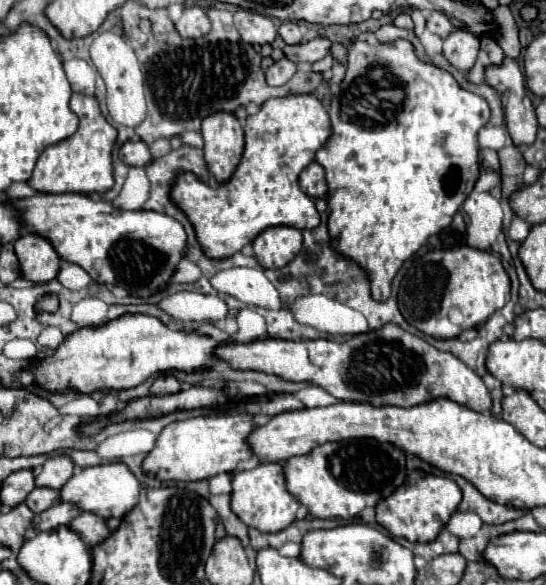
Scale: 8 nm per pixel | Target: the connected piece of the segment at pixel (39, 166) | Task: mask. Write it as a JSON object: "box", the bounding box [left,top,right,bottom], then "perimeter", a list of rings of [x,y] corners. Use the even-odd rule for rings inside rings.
{"box":[27,94,117,194],"perimeter":[[[73,94],[71,96],[71,110],[79,116],[79,130],[53,146],[47,146],[27,180],[27,184],[37,192],[61,194],[61,192],[77,192],[77,194],[103,194],[113,186],[113,164],[111,164],[111,150],[117,138],[117,130],[105,122],[99,104],[93,96]]]}

